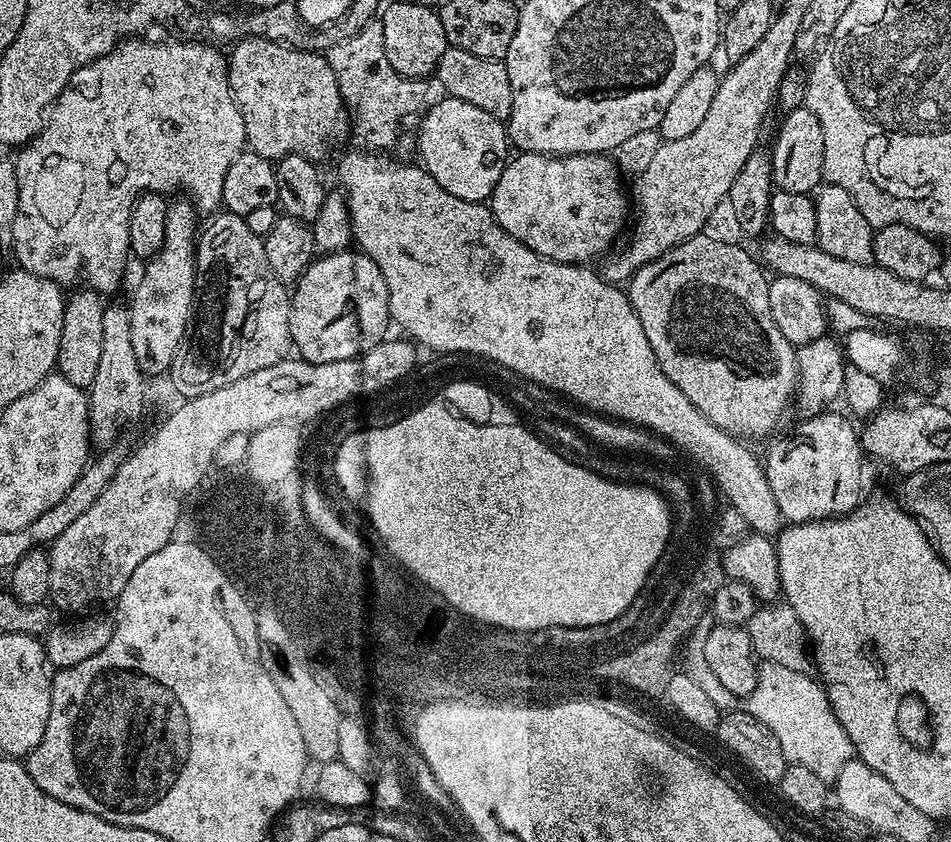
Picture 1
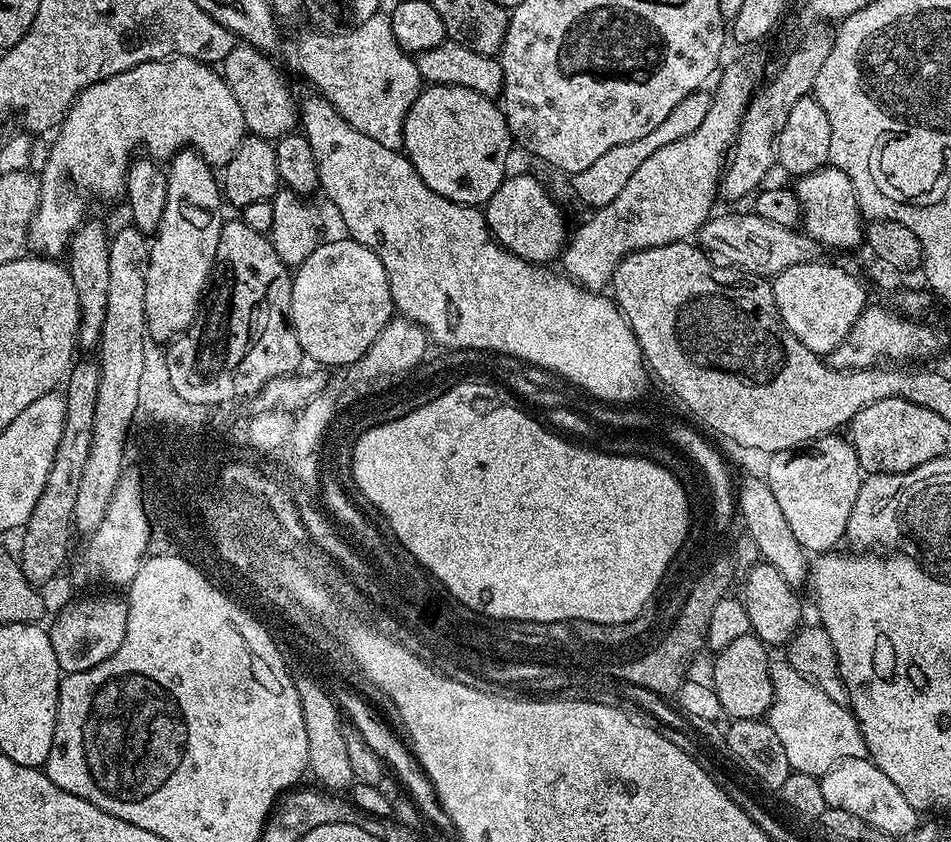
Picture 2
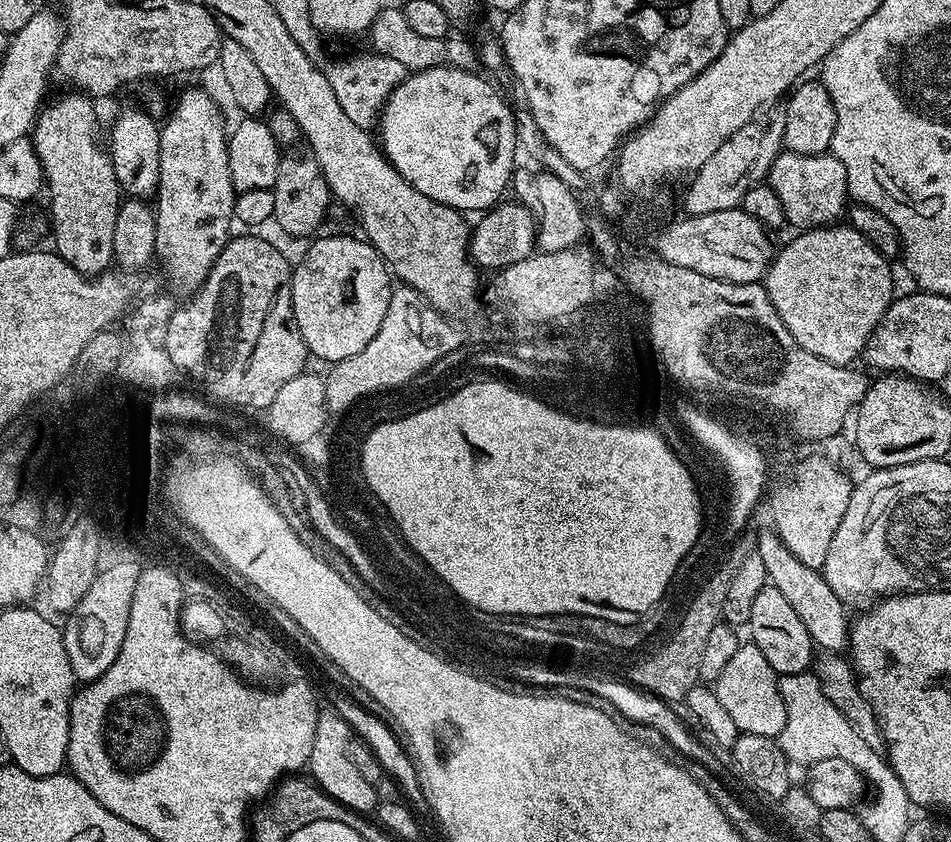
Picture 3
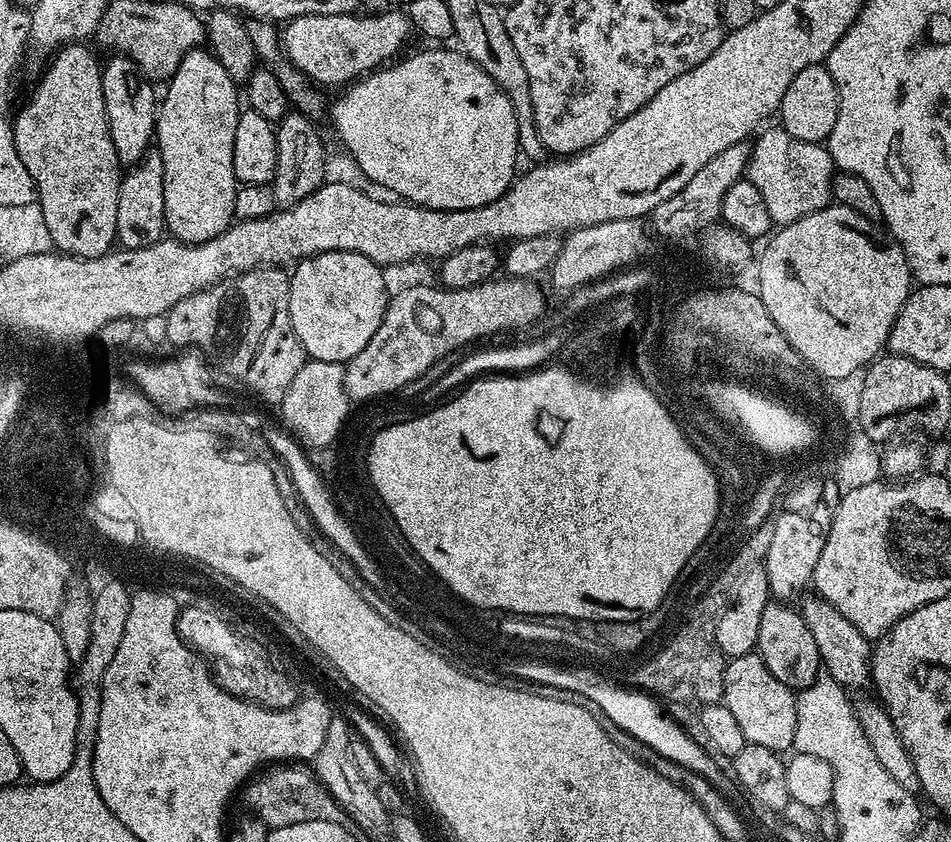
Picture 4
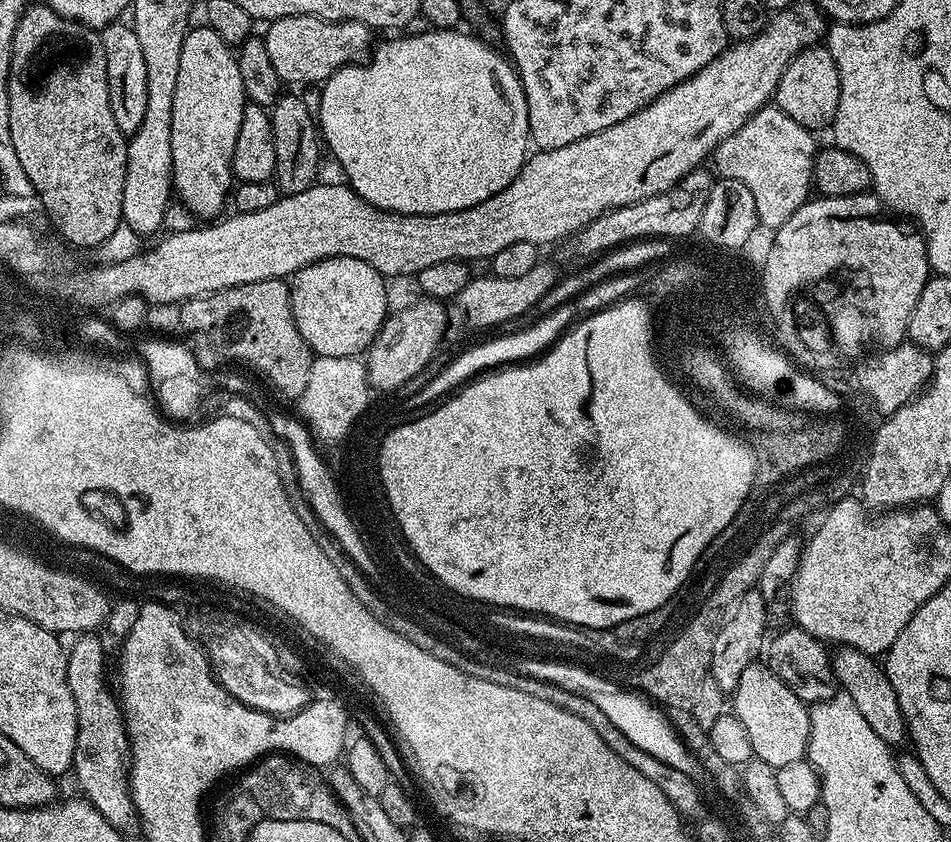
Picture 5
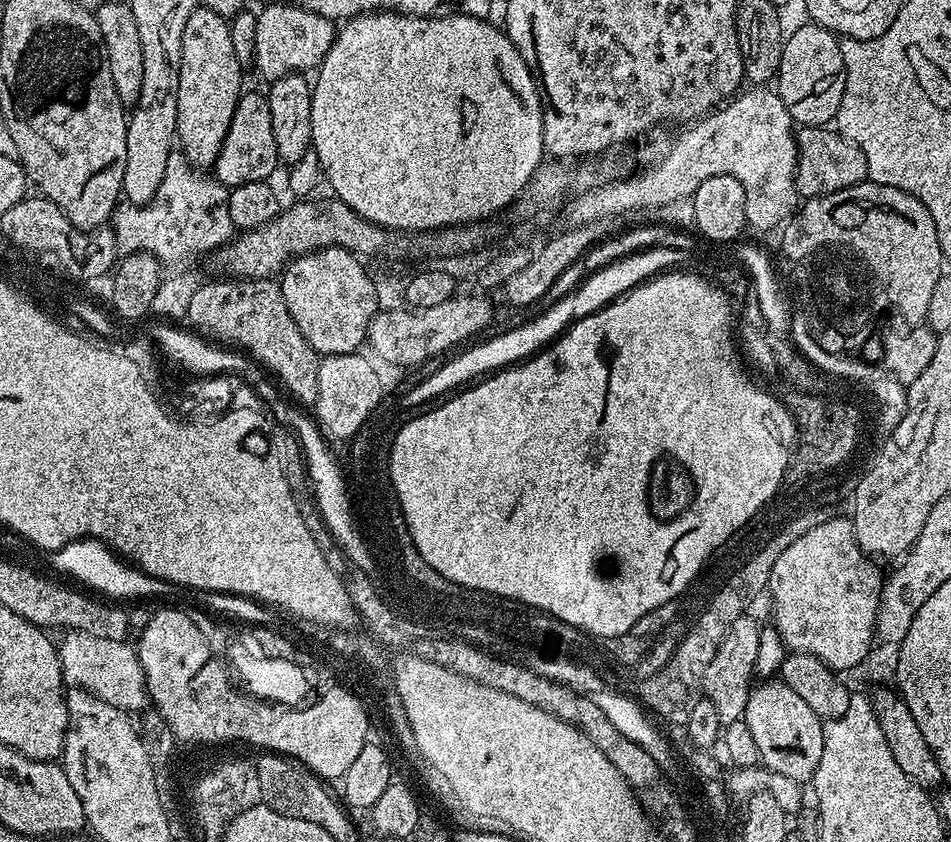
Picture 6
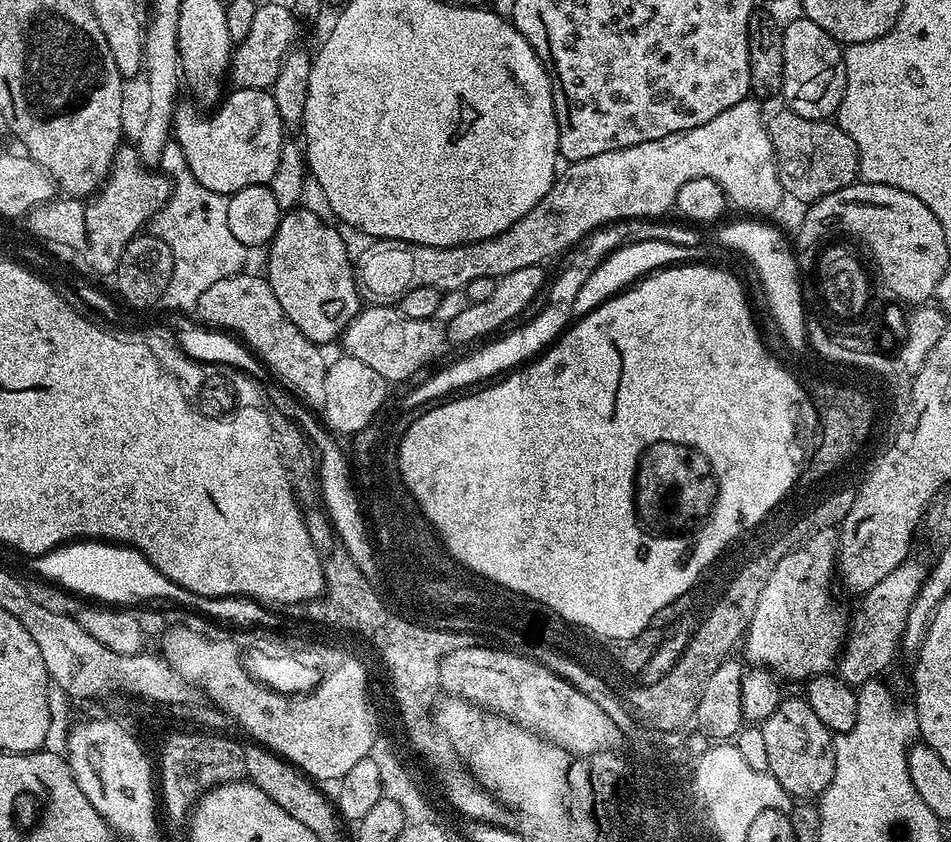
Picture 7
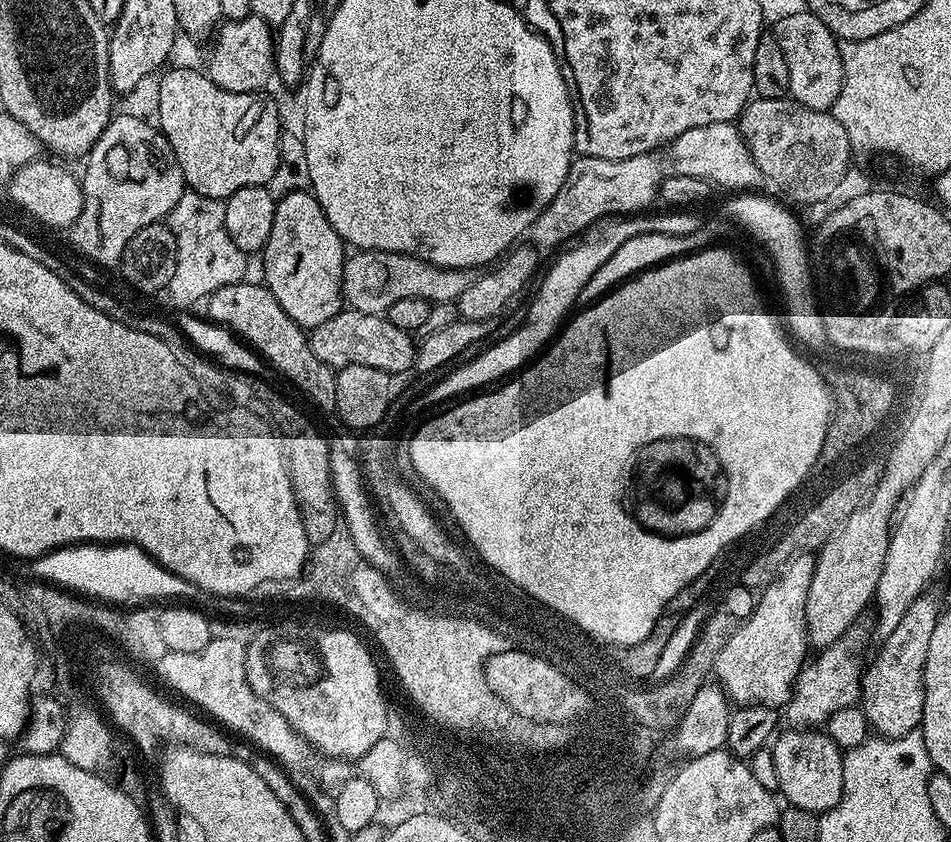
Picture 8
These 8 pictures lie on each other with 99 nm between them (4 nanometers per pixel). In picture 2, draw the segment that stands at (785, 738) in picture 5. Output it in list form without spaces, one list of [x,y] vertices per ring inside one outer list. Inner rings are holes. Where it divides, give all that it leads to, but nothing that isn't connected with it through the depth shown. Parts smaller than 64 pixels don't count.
[[[749,634],[734,638],[730,646],[715,653],[716,661],[712,664],[710,683],[718,694],[718,702],[722,702],[732,720],[758,720],[767,717],[768,708],[774,699],[768,652],[769,649],[755,634]]]

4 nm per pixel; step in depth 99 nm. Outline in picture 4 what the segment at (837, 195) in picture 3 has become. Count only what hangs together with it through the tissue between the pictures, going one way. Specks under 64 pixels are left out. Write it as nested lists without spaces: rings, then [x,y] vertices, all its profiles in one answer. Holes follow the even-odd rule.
[[[783,126],[775,127],[765,127],[755,137],[746,178],[758,186],[758,194],[762,194],[766,210],[770,210],[773,225],[783,226],[798,222],[798,218],[814,214],[829,204],[832,200],[834,165],[832,155],[824,144],[802,142],[791,136]]]

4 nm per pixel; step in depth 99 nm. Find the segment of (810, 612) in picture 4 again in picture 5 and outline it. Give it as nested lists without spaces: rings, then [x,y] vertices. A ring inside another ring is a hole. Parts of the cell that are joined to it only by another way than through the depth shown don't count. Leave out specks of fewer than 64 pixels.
[[[837,647],[831,653],[832,674],[839,691],[854,698],[854,706],[858,706],[862,718],[866,718],[870,730],[882,738],[890,746],[905,743],[908,728],[902,718],[902,706],[898,706],[898,694],[894,694],[894,686],[890,686],[890,678],[884,673],[877,657],[867,656],[857,648]]]

